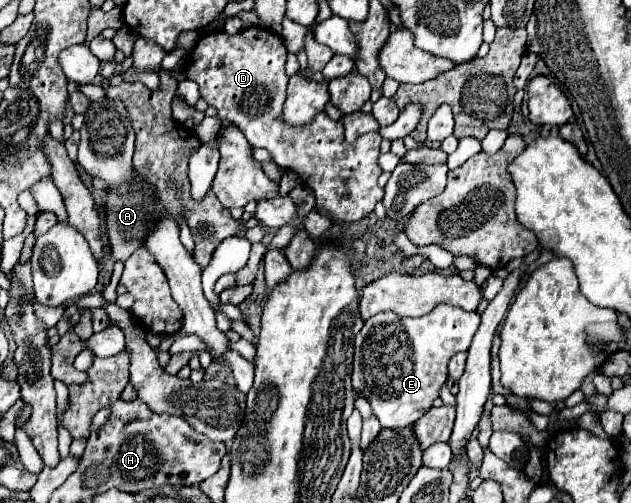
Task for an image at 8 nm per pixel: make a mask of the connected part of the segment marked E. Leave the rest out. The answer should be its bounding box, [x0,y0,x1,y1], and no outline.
[354,303,480,431]

